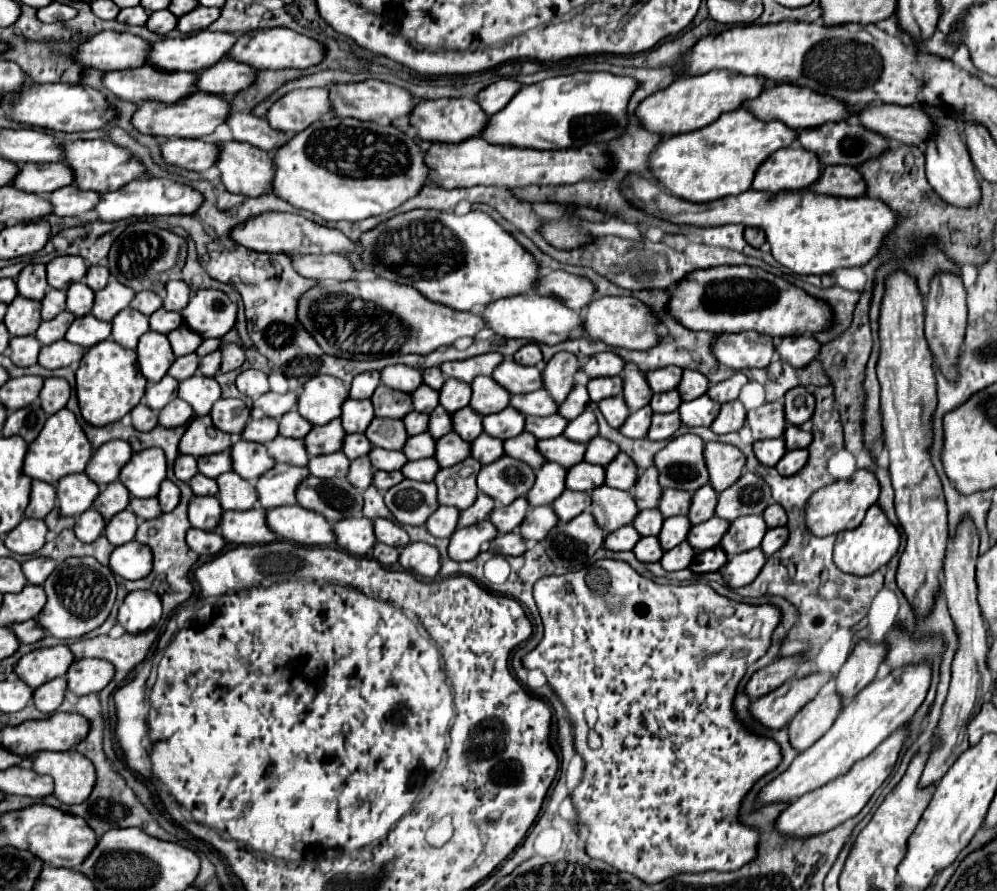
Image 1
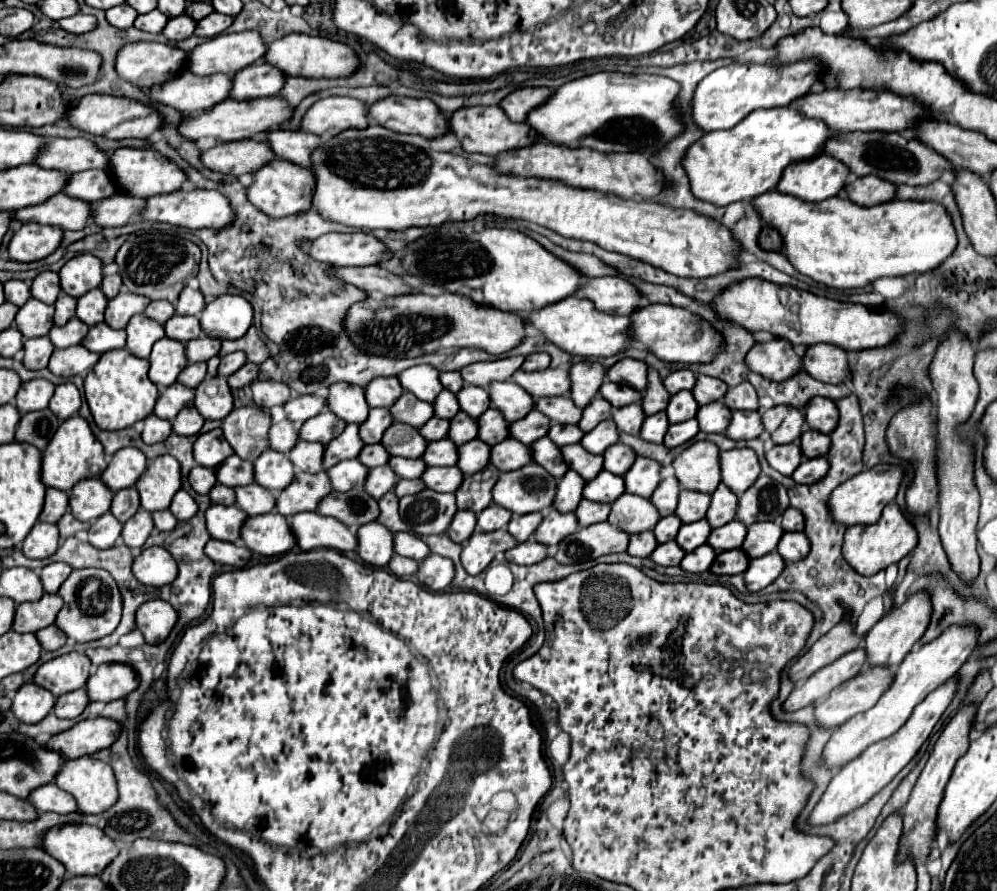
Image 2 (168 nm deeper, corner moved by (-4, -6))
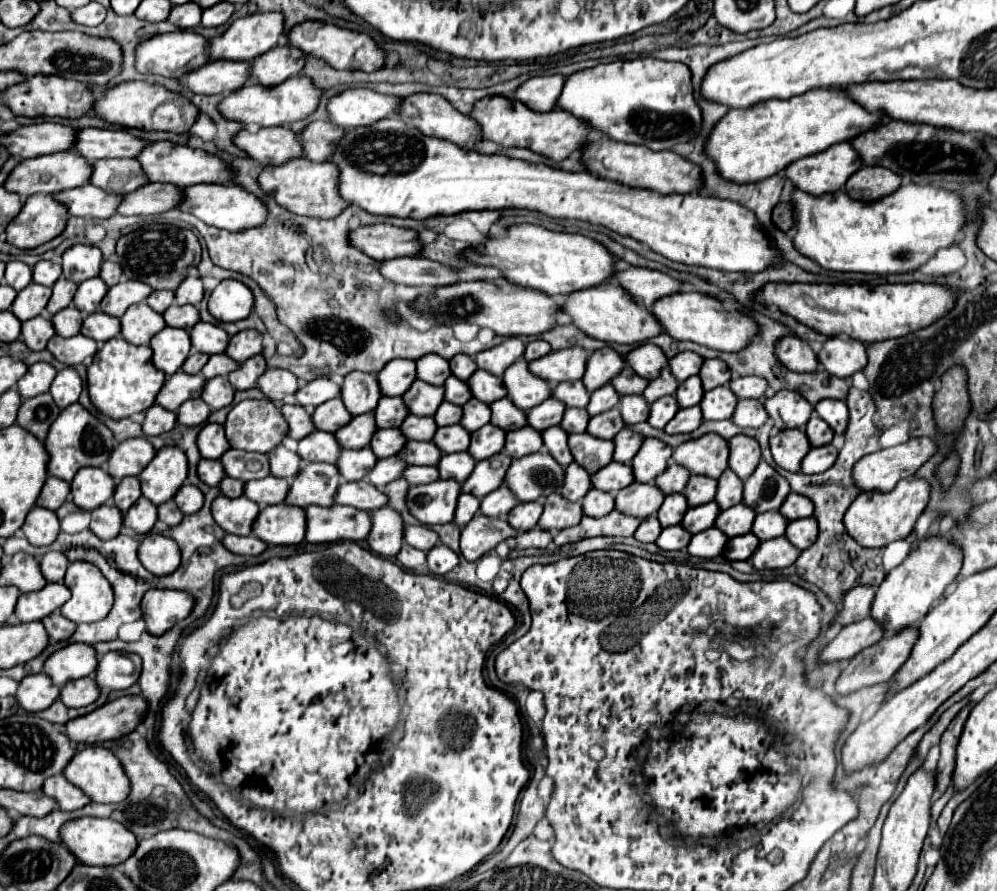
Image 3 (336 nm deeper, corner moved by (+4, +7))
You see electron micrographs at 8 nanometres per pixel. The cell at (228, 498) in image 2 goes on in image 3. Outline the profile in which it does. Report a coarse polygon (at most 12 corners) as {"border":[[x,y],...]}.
{"border":[[234,478],[220,482],[222,494],[238,498],[244,494],[244,482]]}

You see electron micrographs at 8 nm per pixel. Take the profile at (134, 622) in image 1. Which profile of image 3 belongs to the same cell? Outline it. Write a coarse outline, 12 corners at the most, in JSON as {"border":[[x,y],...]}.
{"border":[[148,590],[142,614],[148,632],[164,634],[194,608],[182,590]]}

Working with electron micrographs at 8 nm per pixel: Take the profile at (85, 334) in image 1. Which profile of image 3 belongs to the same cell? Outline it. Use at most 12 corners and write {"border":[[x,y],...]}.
{"border":[[94,312],[82,334],[108,342],[120,336],[120,318]]}

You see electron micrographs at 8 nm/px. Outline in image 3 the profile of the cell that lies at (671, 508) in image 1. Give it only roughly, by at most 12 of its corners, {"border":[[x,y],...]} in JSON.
{"border":[[692,474],[684,494],[690,506],[714,500],[718,480]]}

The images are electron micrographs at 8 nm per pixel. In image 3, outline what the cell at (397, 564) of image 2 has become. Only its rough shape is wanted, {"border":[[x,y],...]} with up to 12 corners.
{"border":[[402,546],[396,556],[410,570],[426,568],[426,552]]}

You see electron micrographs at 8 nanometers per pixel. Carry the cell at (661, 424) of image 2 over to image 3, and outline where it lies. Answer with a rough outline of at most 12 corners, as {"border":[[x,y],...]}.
{"border":[[664,396],[650,406],[648,424],[662,430],[678,412],[678,400]]}

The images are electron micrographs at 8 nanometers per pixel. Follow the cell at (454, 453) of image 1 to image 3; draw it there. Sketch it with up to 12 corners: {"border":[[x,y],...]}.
{"border":[[494,424],[472,432],[468,452],[480,462],[502,452],[506,432]]}

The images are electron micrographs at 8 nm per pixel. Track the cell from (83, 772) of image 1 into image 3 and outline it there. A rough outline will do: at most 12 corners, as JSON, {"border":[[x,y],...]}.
{"border":[[78,750],[64,776],[94,802],[124,802],[130,780],[112,750]]}

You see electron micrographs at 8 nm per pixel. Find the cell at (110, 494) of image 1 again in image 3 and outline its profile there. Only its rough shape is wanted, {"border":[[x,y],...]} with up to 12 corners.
{"border":[[136,476],[118,482],[114,506],[128,512],[142,496]]}

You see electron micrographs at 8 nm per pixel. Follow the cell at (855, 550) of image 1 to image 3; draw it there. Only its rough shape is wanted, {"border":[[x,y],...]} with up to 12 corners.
{"border":[[924,478],[860,494],[844,516],[866,548],[906,538],[930,500]]}

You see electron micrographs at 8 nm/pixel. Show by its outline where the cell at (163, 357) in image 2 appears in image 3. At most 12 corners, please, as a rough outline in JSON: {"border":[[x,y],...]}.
{"border":[[166,326],[152,338],[154,366],[166,376],[182,368],[192,342]]}

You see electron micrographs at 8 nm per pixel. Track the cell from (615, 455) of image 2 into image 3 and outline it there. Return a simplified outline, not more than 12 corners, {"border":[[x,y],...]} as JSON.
{"border":[[632,430],[614,438],[614,460],[630,464],[644,438]]}

